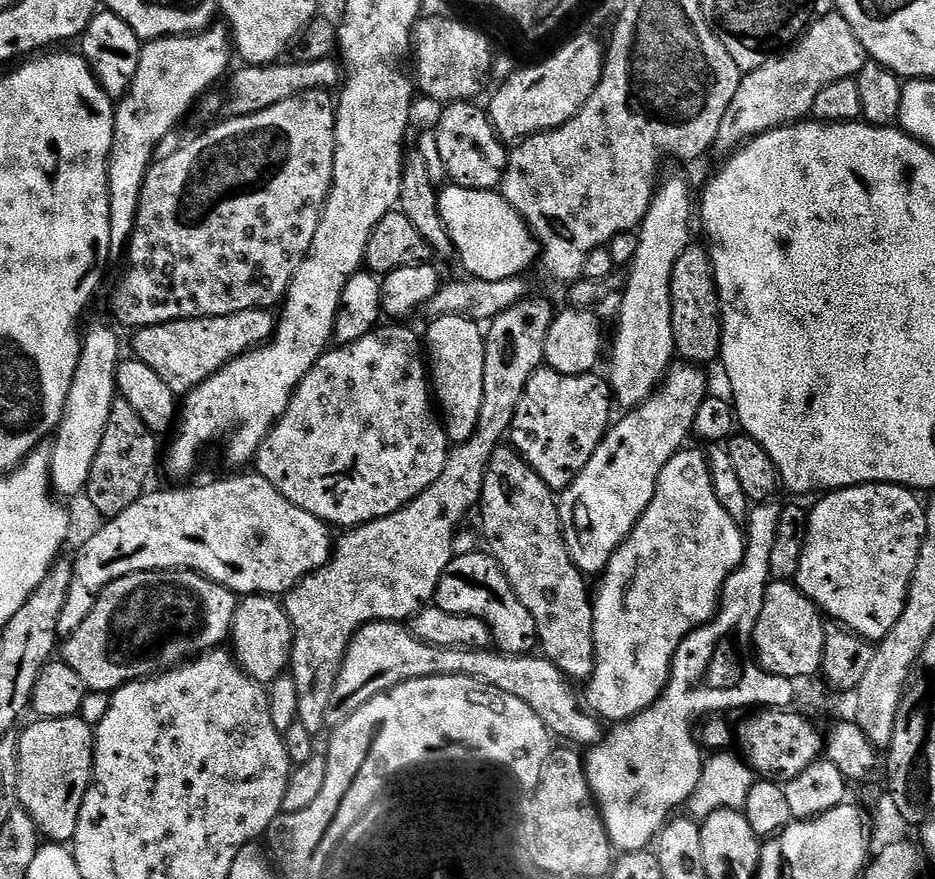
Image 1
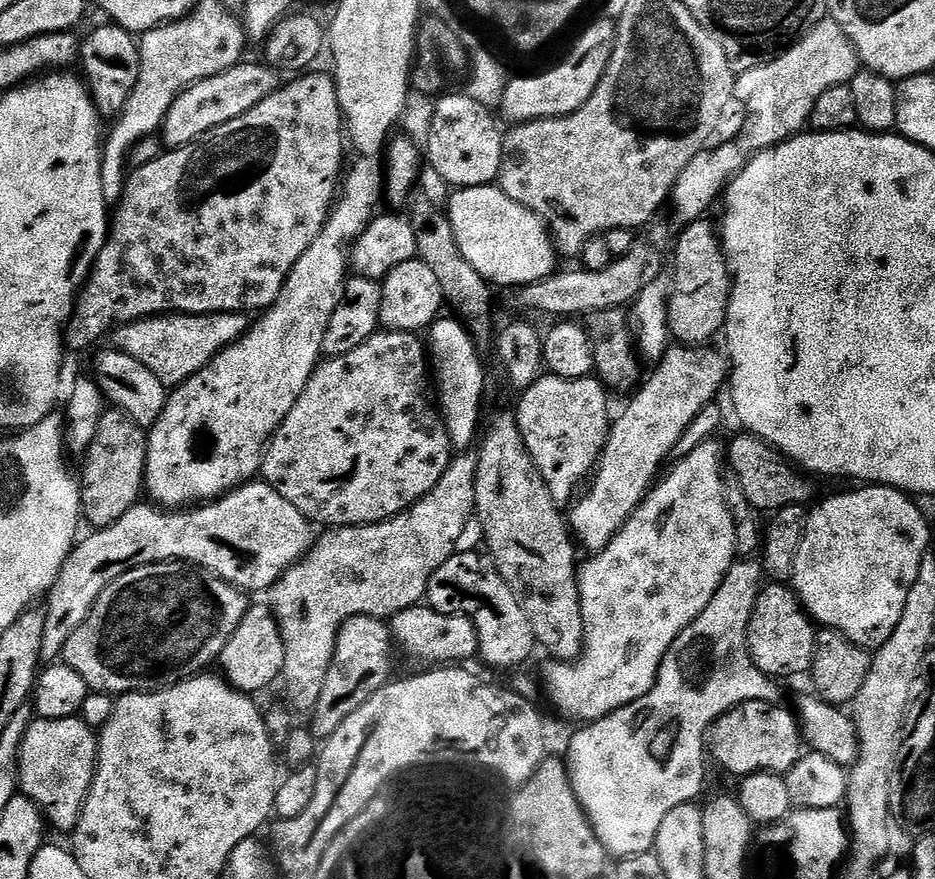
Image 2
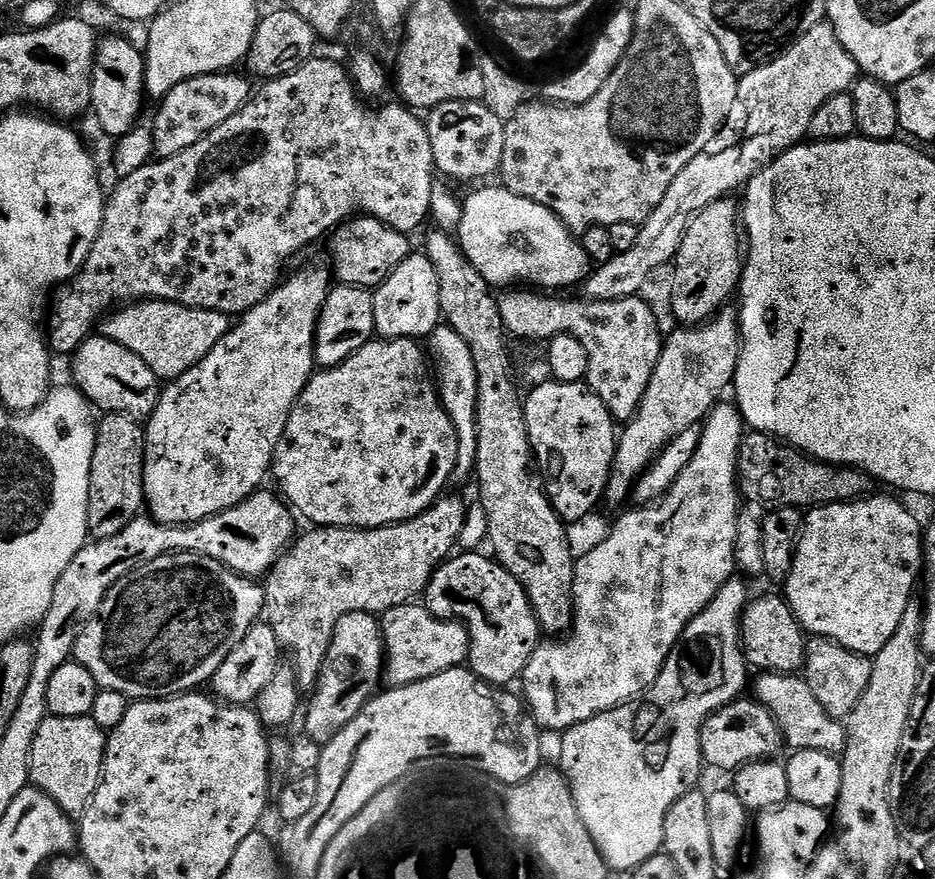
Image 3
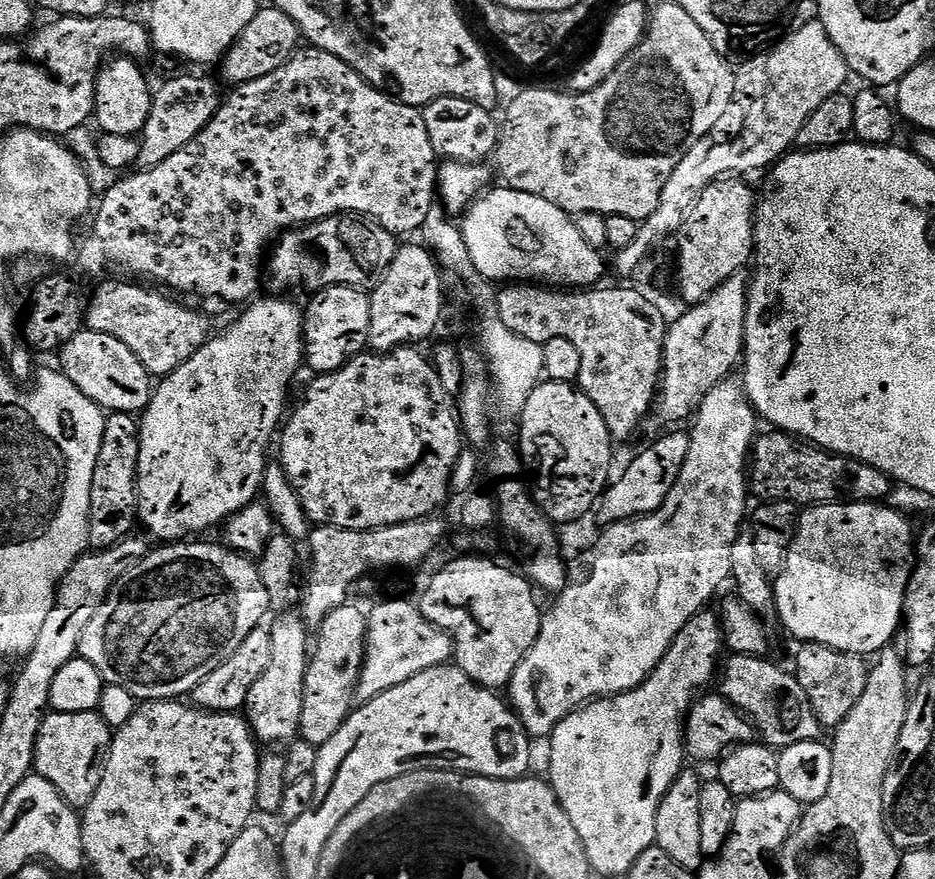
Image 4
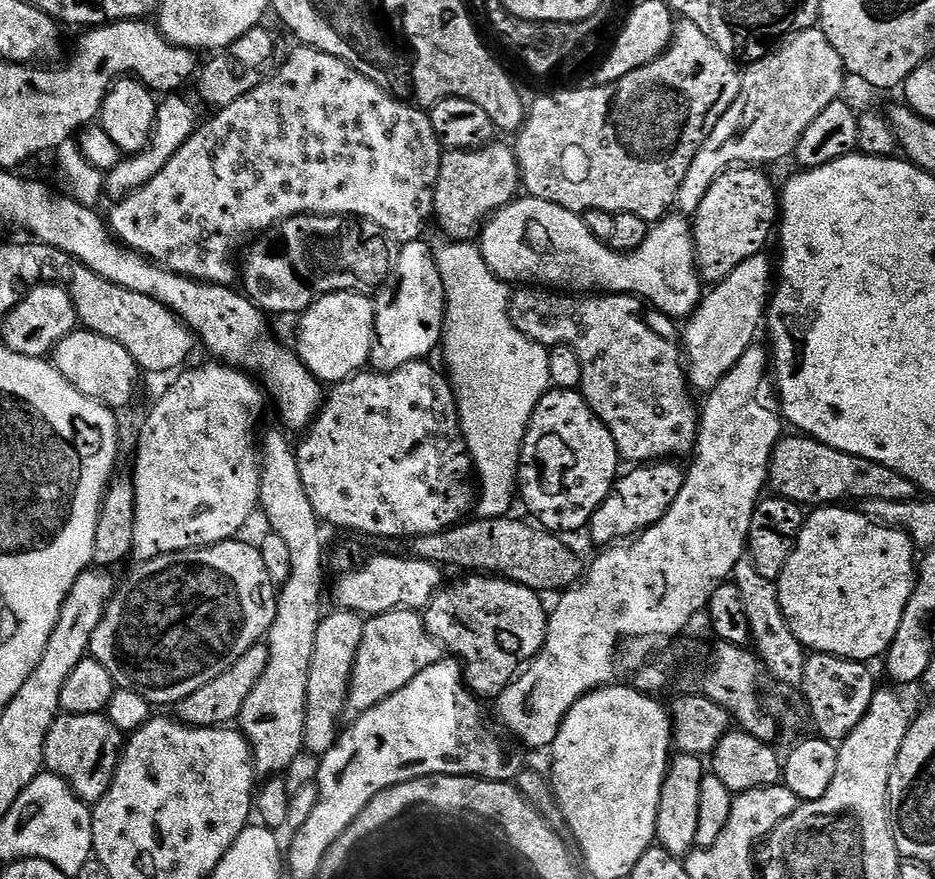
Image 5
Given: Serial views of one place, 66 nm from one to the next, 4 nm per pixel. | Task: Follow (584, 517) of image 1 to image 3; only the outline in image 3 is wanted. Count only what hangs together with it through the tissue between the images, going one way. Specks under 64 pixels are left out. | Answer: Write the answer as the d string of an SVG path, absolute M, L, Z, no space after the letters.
M725 306L716 313L715 317L708 321L707 324L702 324L699 326L680 326L675 329L677 332L673 334L672 337L665 339L663 341L660 357L658 358L658 366L654 366L654 374L650 378L650 386L646 386L646 394L642 394L642 402L640 403L640 409L632 415L631 420L627 421L623 425L622 431L619 433L618 439L616 441L616 456L613 458L612 462L612 474L608 477L608 490L606 493L607 503L620 504L624 499L631 497L634 492L634 481L639 478L643 472L648 468L649 464L656 459L657 456L663 452L664 448L669 442L672 441L674 437L678 435L682 430L687 428L697 427L707 417L708 413L716 407L717 404L721 403L724 391L731 389L733 387L736 378L736 367L738 366L738 358L740 357L740 322L738 319L738 312L735 307Z

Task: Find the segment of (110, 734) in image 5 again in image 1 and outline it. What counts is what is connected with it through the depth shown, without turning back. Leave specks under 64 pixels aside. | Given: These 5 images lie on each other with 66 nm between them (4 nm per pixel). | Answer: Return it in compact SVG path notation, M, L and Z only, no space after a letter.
M79 715L67 716L66 718L54 718L53 720L45 720L43 718L33 719L33 724L25 730L24 733L19 733L18 739L18 804L23 811L28 813L28 817L34 822L37 833L45 841L53 844L67 845L74 838L74 834L78 830L78 814L82 810L82 802L86 798L86 790L92 781L92 763L94 762L94 750L96 749L96 741L94 739L93 725L81 720Z

